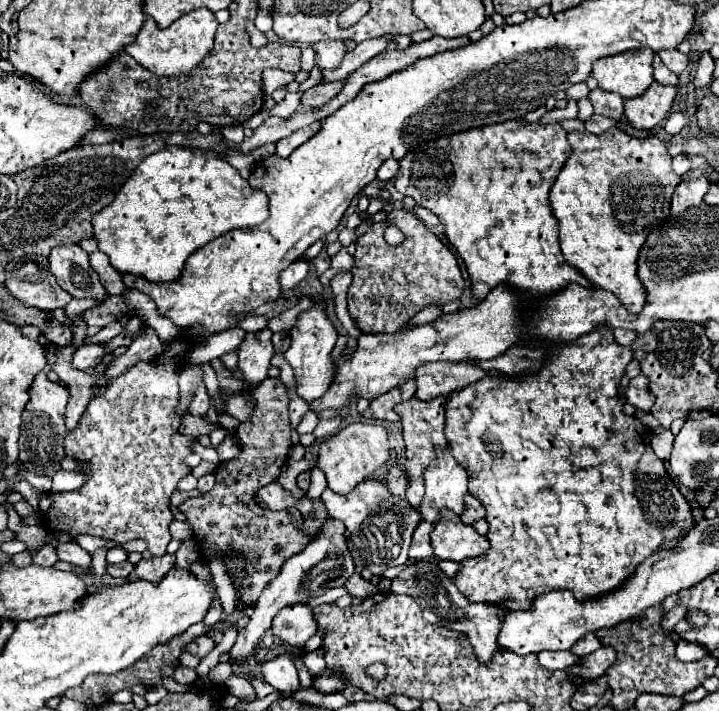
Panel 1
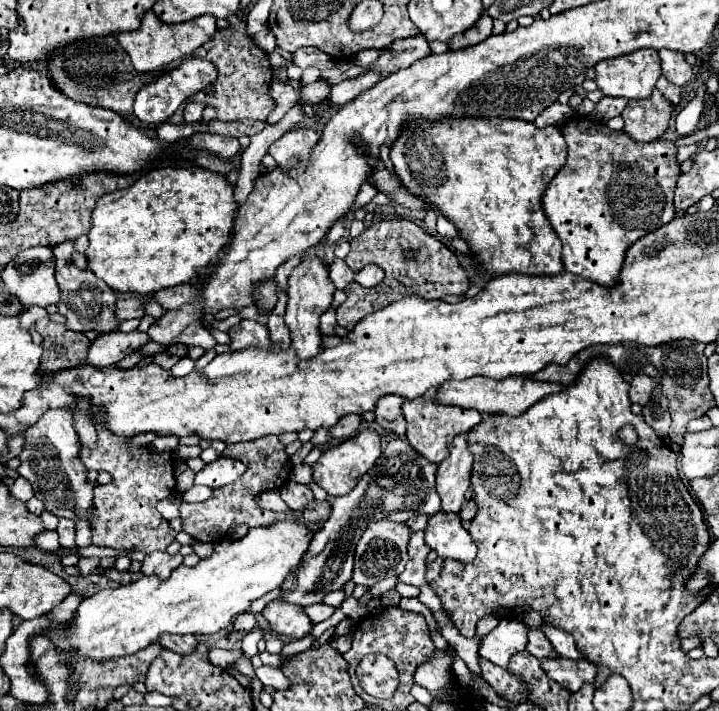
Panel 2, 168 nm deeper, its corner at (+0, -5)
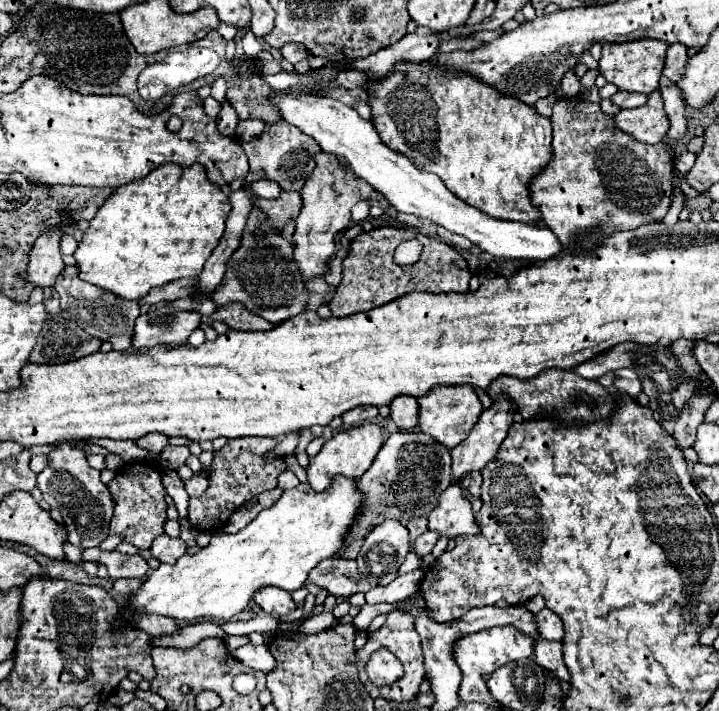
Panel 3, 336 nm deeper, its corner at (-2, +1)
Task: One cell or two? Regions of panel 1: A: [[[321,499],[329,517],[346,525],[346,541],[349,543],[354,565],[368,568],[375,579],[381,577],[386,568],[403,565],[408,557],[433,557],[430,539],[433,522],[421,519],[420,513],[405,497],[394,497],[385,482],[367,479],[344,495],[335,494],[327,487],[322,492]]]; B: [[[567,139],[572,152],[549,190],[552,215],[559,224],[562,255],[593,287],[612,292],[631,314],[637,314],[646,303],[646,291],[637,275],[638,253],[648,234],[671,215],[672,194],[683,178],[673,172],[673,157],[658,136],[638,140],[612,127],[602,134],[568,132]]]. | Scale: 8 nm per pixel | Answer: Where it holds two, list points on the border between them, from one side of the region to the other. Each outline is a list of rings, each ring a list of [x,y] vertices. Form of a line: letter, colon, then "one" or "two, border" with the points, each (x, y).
A: two, border (420, 518), (411, 533), (408, 546), (409, 556)
B: one

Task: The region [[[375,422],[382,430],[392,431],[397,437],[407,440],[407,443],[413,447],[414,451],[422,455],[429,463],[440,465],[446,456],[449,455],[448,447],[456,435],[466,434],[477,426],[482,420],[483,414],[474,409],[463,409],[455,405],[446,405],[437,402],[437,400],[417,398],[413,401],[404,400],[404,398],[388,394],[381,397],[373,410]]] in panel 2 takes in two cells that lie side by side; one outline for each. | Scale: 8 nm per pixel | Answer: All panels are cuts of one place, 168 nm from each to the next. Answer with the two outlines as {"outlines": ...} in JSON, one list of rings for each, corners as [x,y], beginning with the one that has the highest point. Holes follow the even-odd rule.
{"outlines":[[[[388,394],[381,397],[373,410],[375,422],[382,430],[392,431],[397,437],[406,437],[407,422],[402,413],[401,406],[405,403],[404,398]]],[[[417,398],[413,401],[405,400],[401,406],[402,413],[407,422],[407,434],[405,439],[413,447],[414,451],[422,455],[429,463],[440,465],[449,455],[448,447],[456,435],[466,434],[477,426],[482,420],[483,414],[474,409],[463,409],[455,405],[446,405],[437,400]]]]}

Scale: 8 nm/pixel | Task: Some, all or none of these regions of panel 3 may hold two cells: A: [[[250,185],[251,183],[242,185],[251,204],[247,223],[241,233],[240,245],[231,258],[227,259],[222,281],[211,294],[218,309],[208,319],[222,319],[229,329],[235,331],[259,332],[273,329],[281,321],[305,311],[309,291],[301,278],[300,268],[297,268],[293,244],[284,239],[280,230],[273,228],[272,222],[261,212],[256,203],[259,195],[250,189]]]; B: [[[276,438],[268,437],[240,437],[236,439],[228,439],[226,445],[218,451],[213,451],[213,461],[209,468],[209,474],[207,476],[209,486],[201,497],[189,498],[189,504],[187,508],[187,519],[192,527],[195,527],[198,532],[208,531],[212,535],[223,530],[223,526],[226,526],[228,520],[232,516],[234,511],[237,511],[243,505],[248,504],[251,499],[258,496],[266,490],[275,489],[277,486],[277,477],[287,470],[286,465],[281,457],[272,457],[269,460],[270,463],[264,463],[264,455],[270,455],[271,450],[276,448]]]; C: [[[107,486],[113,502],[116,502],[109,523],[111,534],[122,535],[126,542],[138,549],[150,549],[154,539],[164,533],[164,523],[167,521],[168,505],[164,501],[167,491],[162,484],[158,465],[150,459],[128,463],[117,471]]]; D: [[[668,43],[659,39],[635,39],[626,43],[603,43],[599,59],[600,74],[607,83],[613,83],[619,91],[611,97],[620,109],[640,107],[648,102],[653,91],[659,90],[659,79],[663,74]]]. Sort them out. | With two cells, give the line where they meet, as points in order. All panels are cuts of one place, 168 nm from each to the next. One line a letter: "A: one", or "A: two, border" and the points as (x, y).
A: two, border (218, 307), (222, 304), (236, 301), (274, 324)
B: one
C: one
D: two, border (619, 90), (640, 92), (648, 96)

